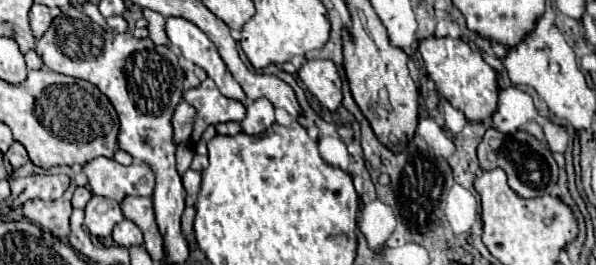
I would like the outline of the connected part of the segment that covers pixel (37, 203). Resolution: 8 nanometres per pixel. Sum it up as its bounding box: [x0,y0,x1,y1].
[24,166,74,238]

